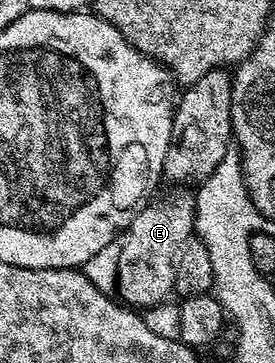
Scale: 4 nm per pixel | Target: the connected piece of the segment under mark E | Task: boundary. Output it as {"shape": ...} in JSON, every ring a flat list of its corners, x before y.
{"shape":[[181,188,176,192,178,194,162,202,153,200,146,204,120,239,115,294,126,307,157,306,173,294,177,254,194,237,193,221,197,211,196,197,188,189]]}

